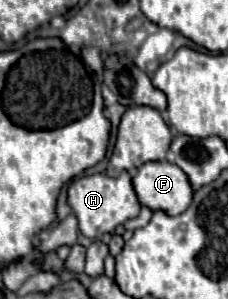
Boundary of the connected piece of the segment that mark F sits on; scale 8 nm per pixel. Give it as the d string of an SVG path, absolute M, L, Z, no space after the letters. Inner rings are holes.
M166 161L144 163L138 169L132 183L134 183L134 191L138 195L140 205L152 211L166 211L166 215L180 215L192 203L192 187L186 179L186 173L174 163L166 163Z

